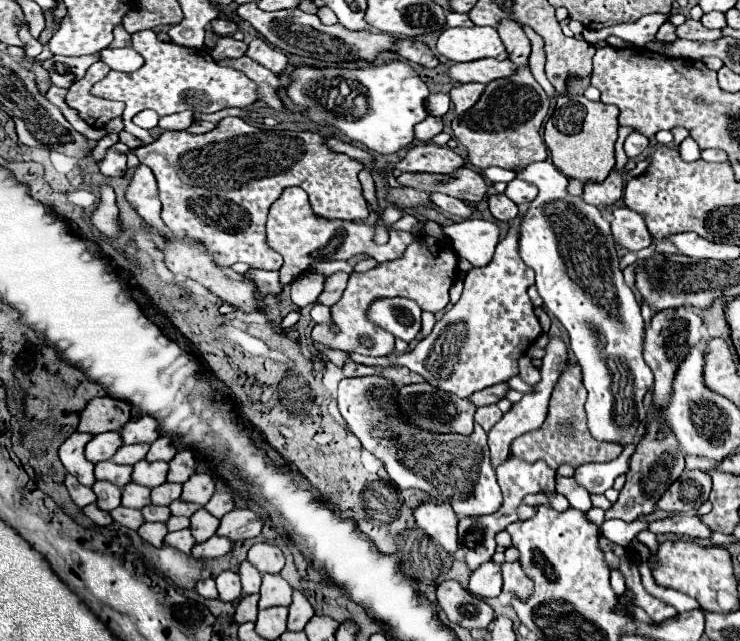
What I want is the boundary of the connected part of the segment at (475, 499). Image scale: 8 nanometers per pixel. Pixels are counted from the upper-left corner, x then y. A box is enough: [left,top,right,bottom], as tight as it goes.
[336,376,502,518]

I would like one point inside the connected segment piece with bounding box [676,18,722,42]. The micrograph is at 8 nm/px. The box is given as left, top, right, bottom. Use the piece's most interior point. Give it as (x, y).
(691, 30)

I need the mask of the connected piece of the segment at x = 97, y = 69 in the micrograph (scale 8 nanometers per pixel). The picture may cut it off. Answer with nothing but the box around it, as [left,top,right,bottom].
[64,62,125,128]

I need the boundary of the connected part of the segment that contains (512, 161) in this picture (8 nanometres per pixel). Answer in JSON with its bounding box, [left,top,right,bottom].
[452,20,550,172]

